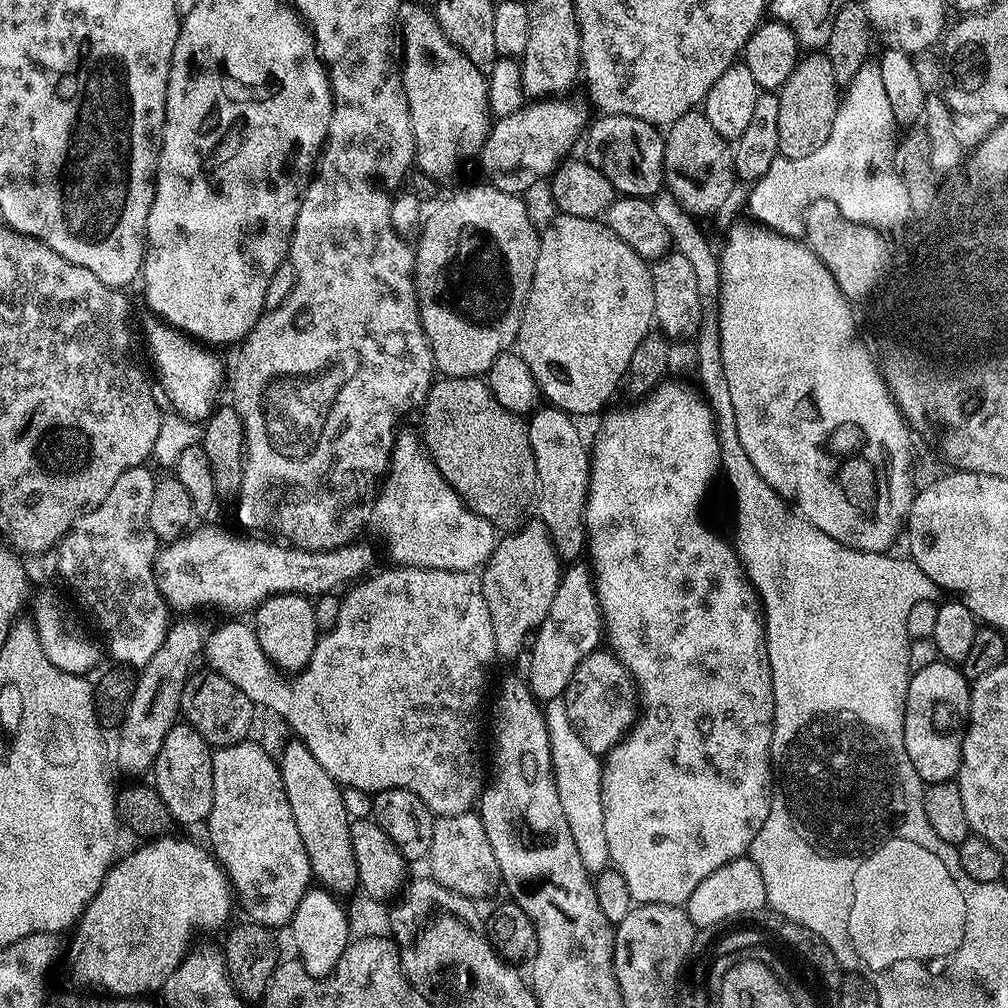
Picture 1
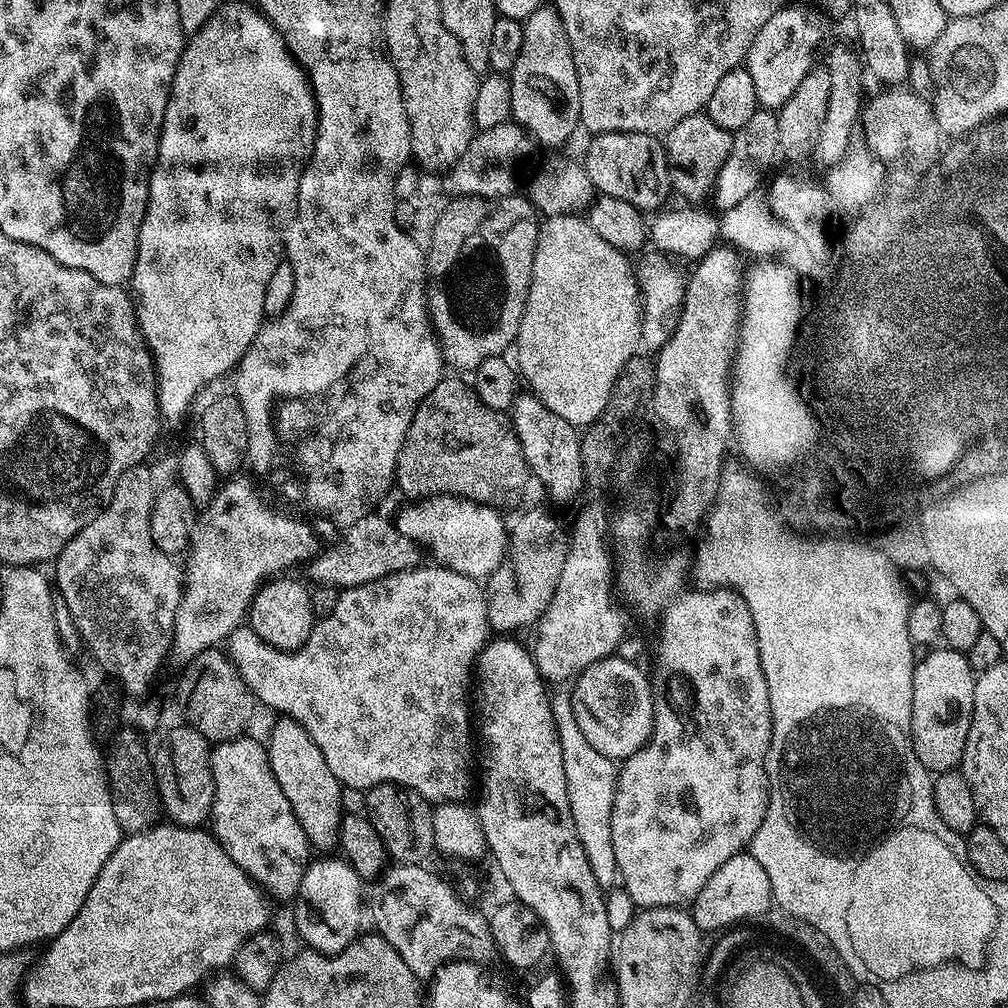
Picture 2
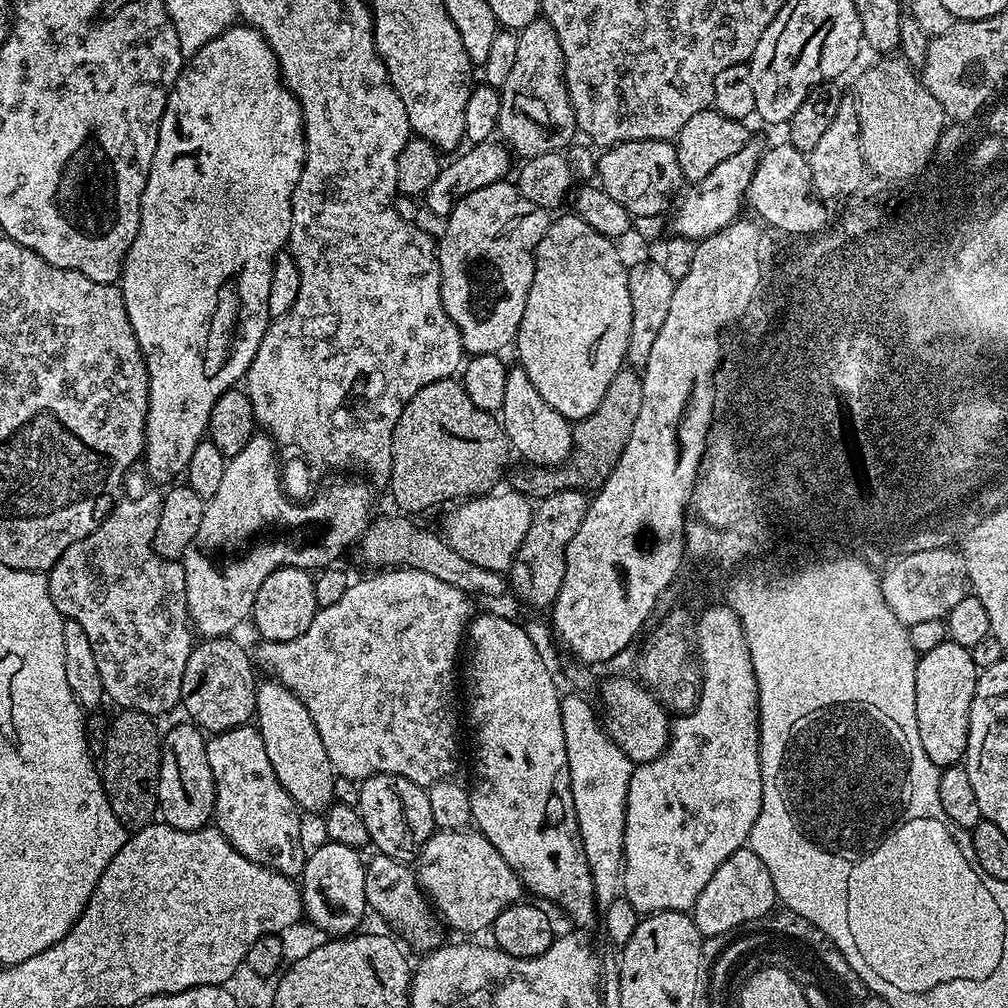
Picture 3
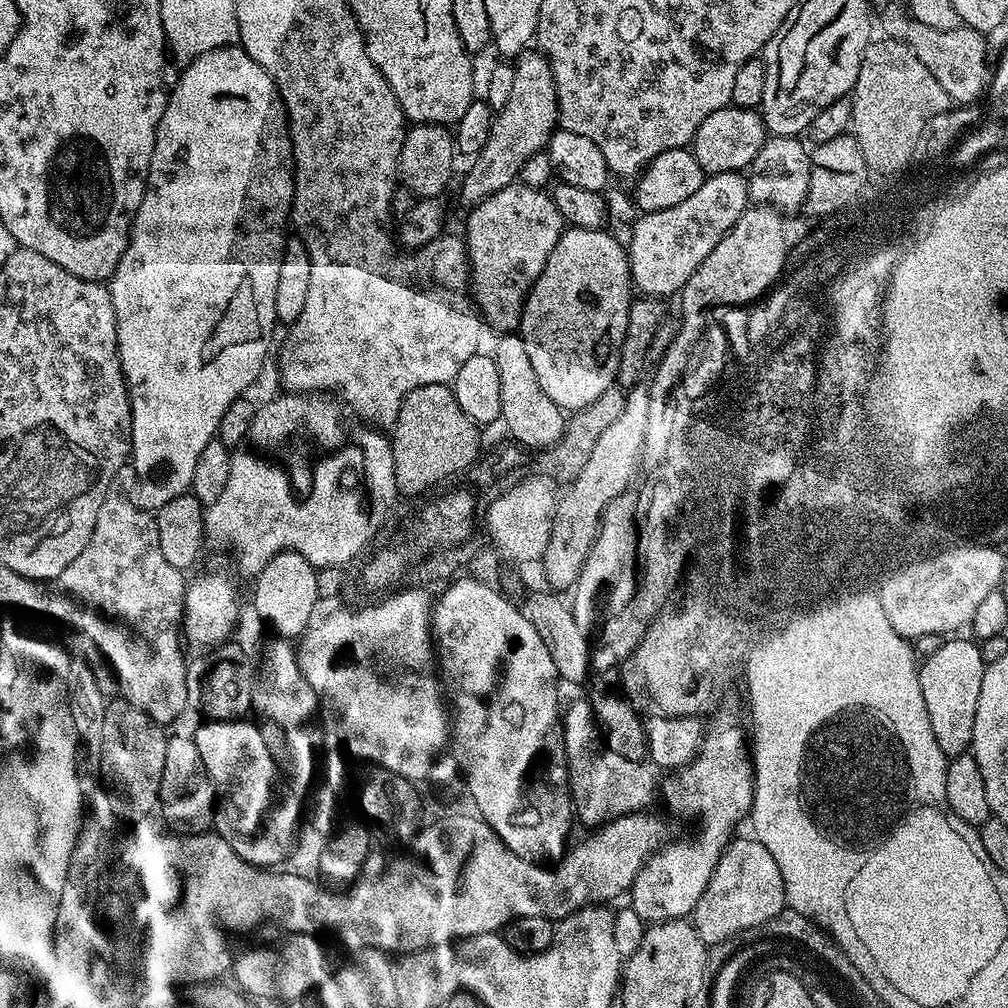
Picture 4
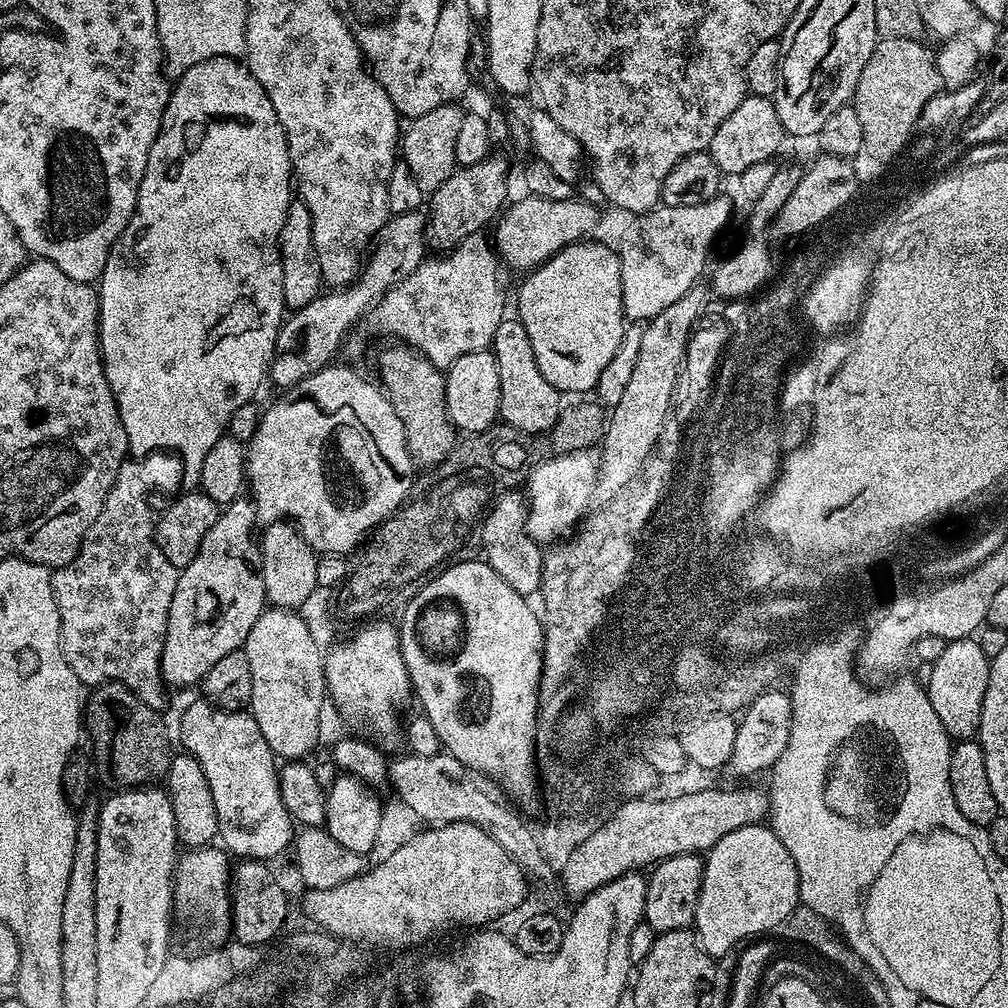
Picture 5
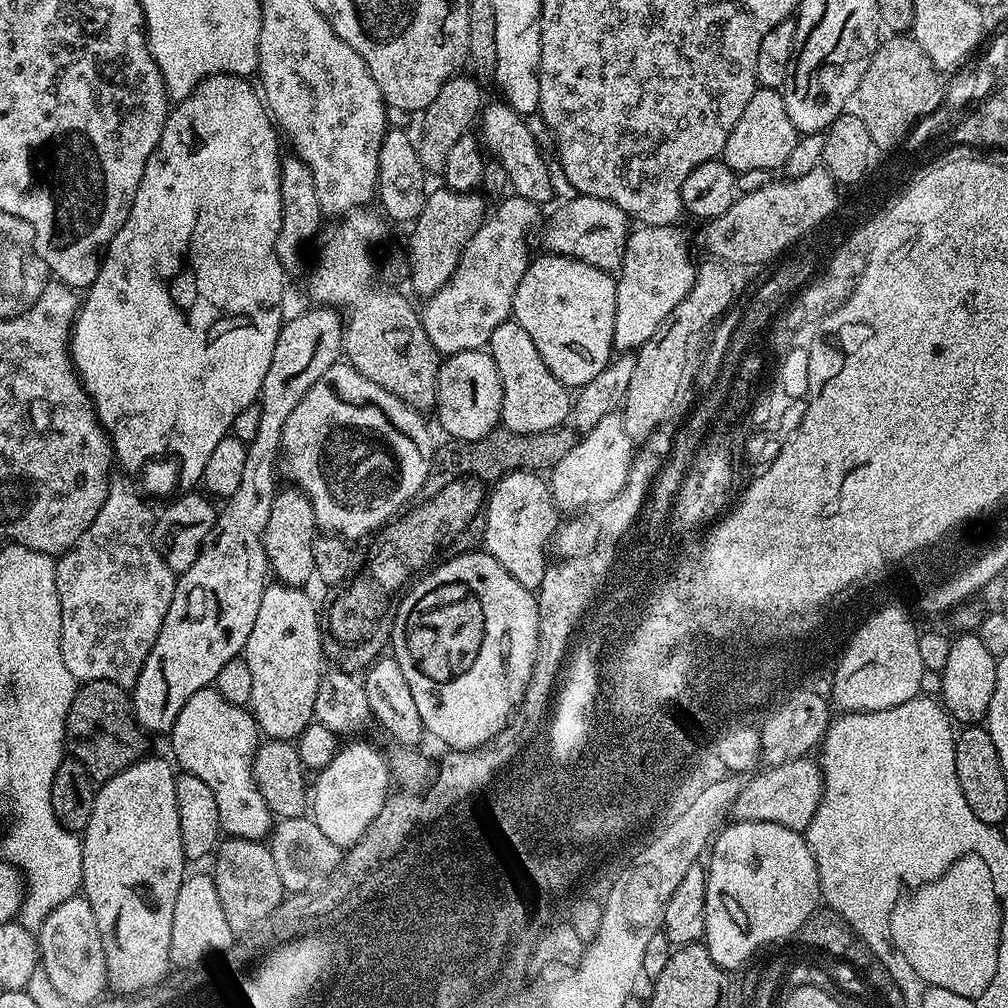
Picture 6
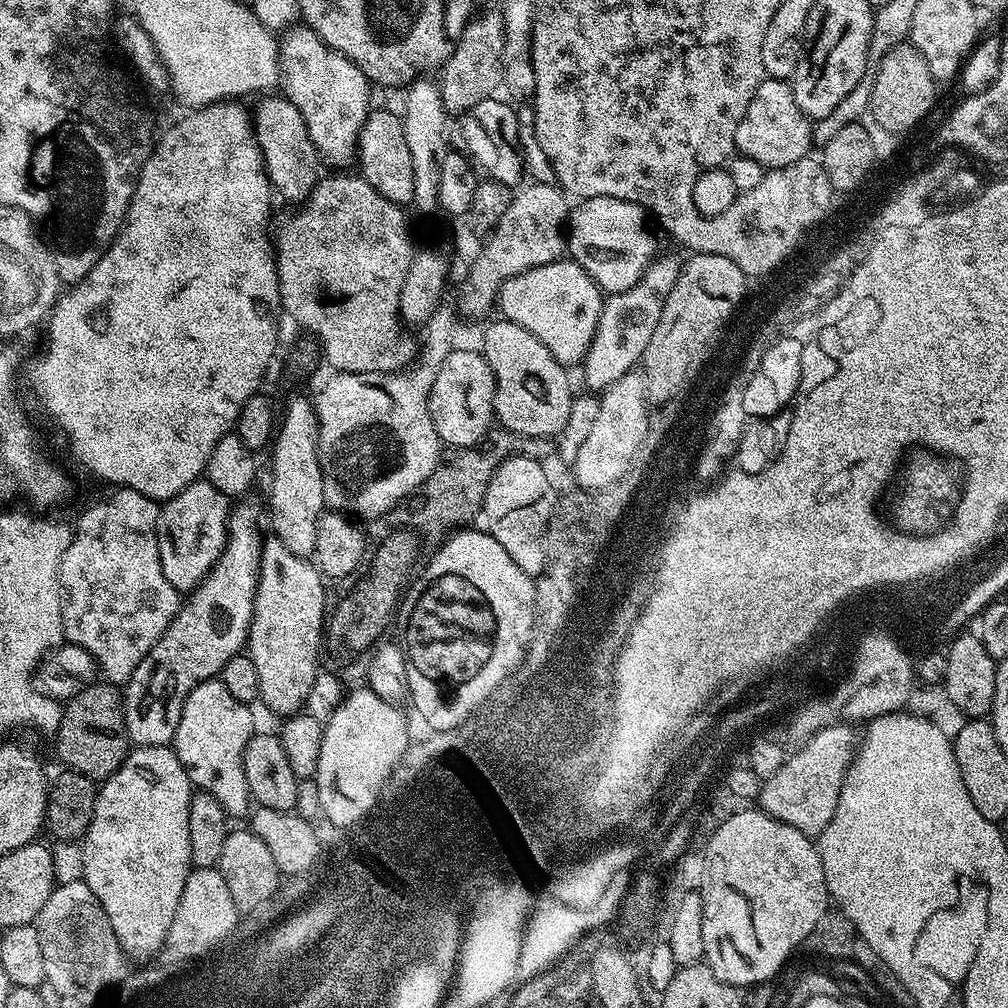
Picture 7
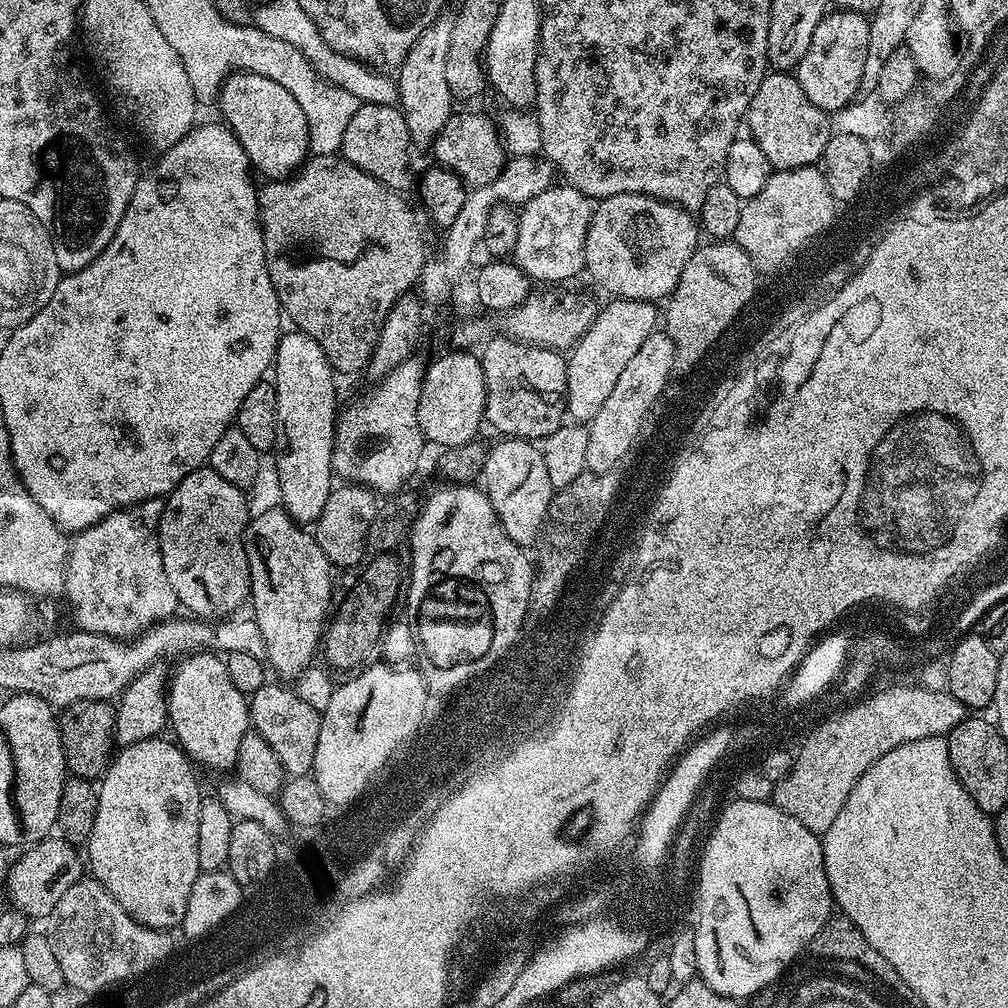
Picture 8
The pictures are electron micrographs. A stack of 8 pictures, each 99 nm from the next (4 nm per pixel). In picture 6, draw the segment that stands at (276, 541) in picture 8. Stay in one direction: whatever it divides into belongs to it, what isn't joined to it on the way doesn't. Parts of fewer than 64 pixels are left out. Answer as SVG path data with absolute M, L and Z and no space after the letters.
M269 583L262 594L262 606L258 606L258 618L254 618L254 630L250 630L250 638L246 638L242 653L246 666L250 666L250 711L257 728L269 740L295 741L314 720L315 699L320 677L326 668L326 657L322 647L322 620L318 608L316 612L315 602L304 591L303 587Z

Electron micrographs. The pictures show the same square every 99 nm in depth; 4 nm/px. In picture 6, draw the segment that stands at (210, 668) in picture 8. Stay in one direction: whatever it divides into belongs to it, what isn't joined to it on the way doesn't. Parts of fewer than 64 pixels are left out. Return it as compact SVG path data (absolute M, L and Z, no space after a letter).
M215 687L203 688L178 710L170 739L175 763L210 786L214 802L218 802L221 829L228 836L263 841L274 827L274 817L266 806L266 798L262 798L258 790L252 769L262 733L251 711L234 702L226 702Z

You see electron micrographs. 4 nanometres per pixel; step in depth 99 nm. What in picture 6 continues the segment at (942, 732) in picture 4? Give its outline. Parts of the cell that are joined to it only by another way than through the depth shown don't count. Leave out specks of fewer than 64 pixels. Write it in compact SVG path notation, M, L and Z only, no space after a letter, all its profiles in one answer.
M975 634L957 636L960 637L952 640L950 654L946 657L946 666L938 674L941 696L939 699L949 717L957 725L976 726L987 717L990 698L994 698L997 657L986 651L986 646L982 646L982 642Z

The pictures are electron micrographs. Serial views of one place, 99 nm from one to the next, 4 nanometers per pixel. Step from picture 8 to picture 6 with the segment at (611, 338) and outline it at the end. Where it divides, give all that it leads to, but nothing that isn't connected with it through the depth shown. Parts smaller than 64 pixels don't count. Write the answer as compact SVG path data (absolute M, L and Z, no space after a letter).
M675 224L640 226L629 235L616 276L612 347L617 353L639 350L646 338L666 322L670 310L690 294L697 265L692 264L688 236L682 229Z

